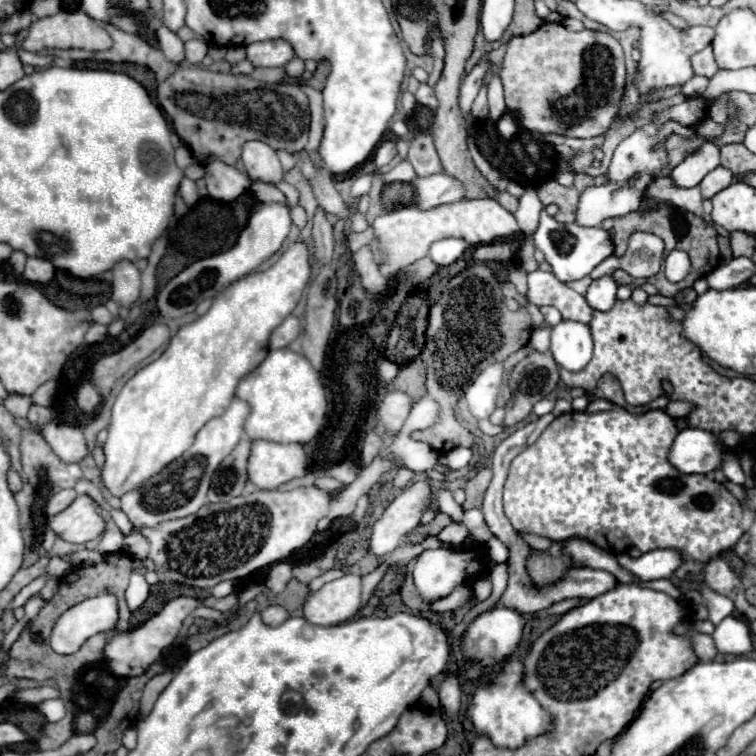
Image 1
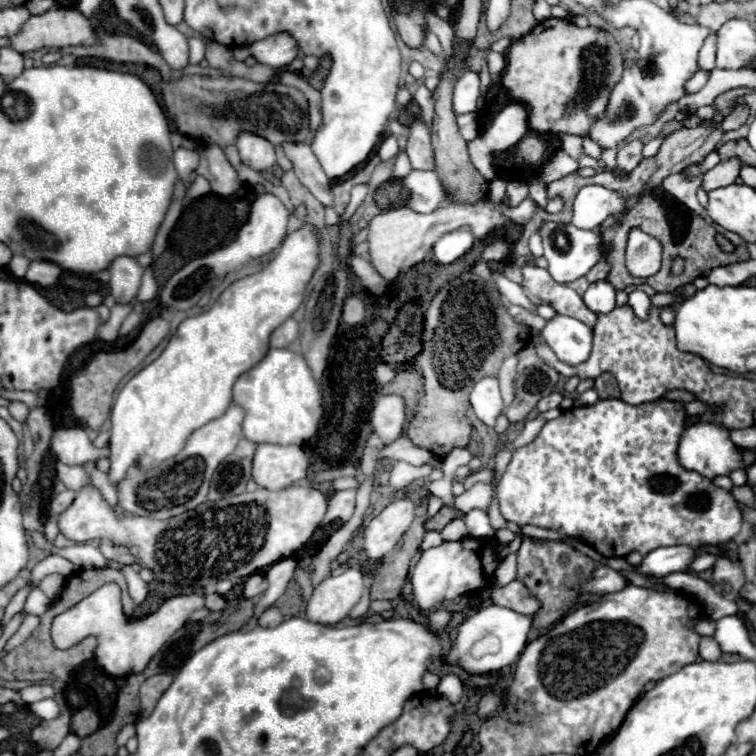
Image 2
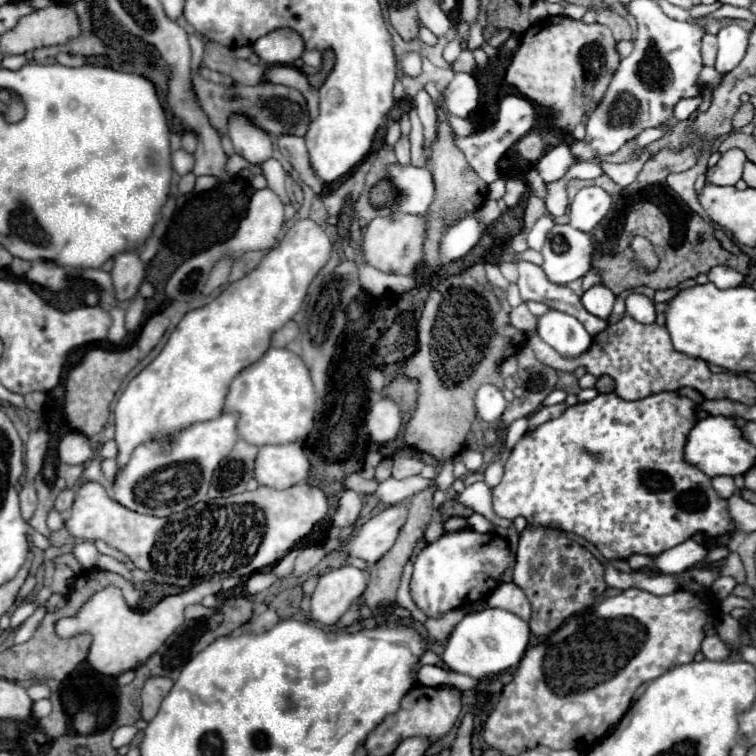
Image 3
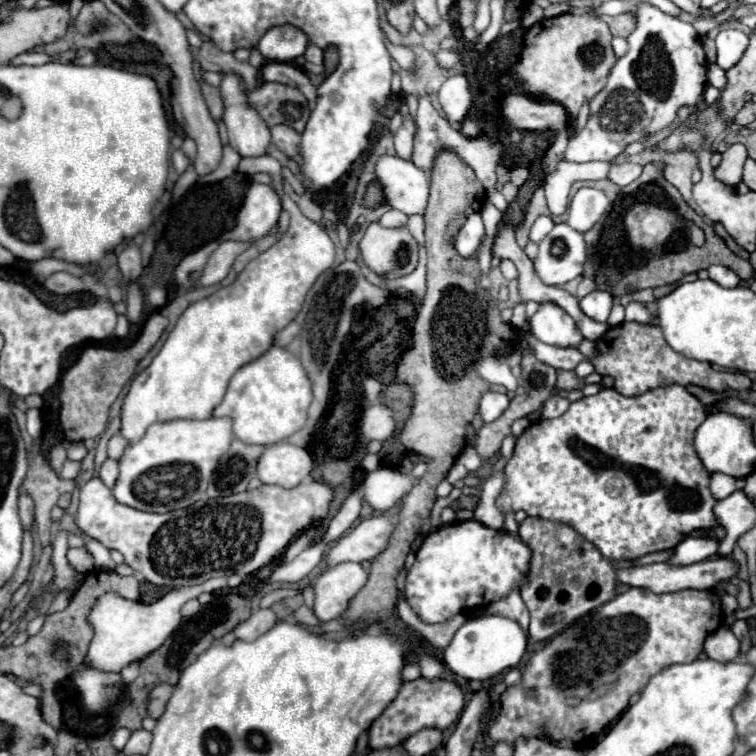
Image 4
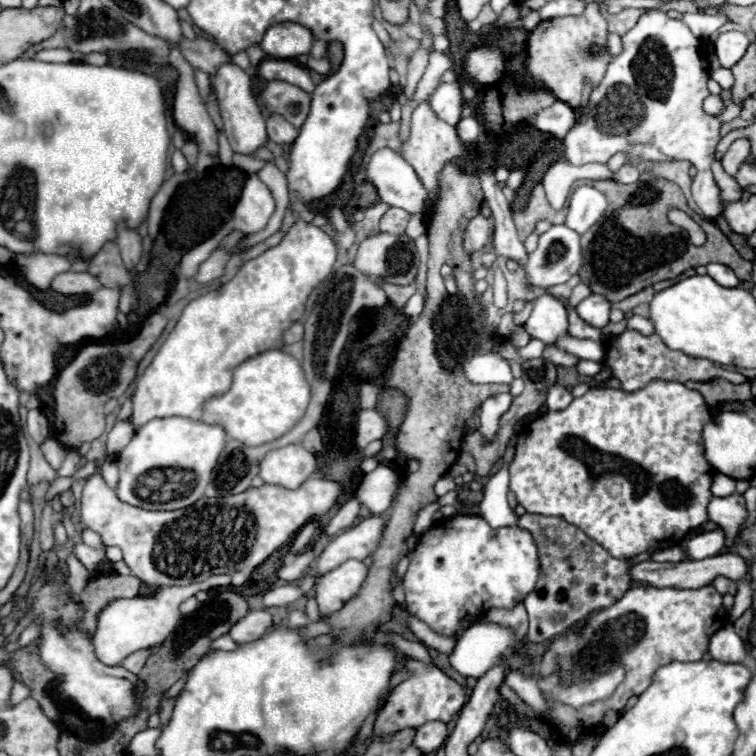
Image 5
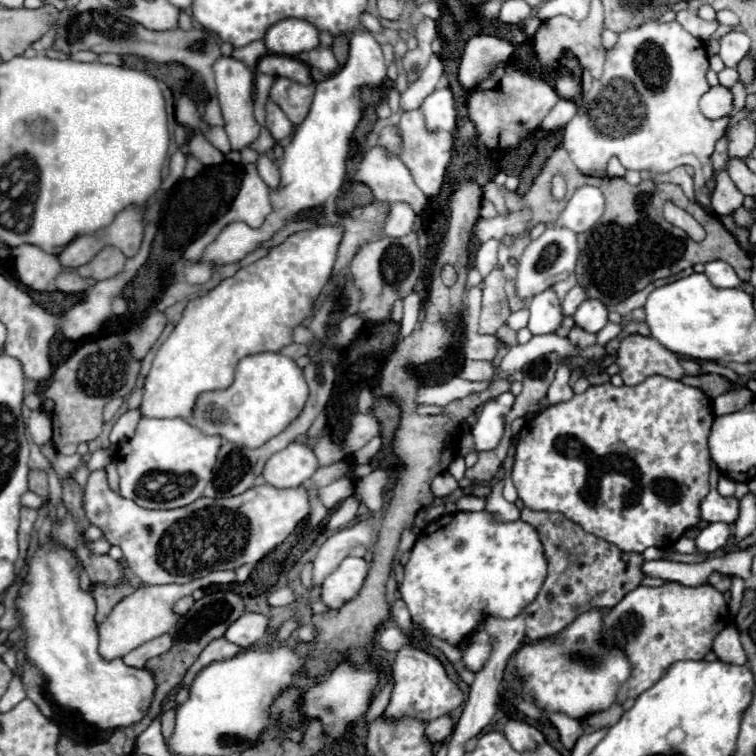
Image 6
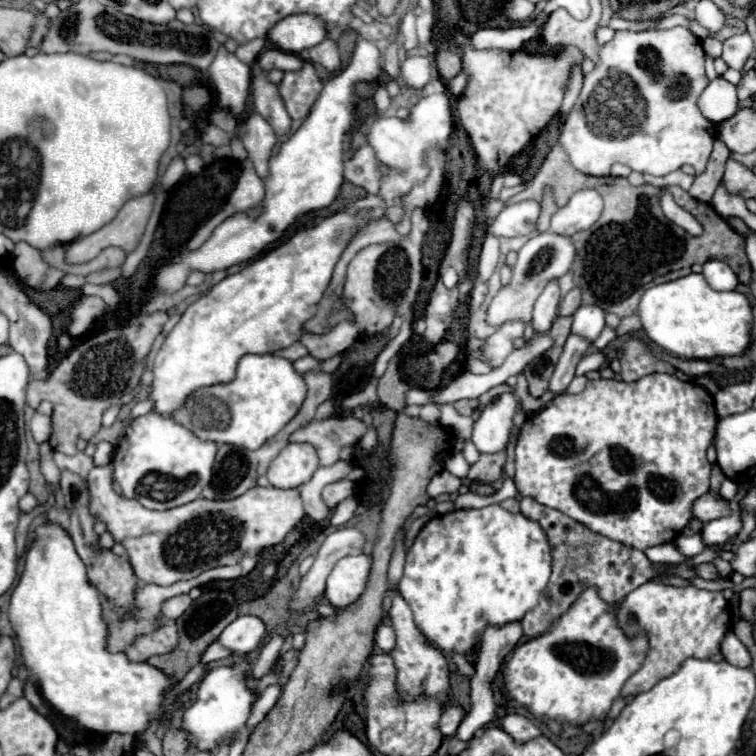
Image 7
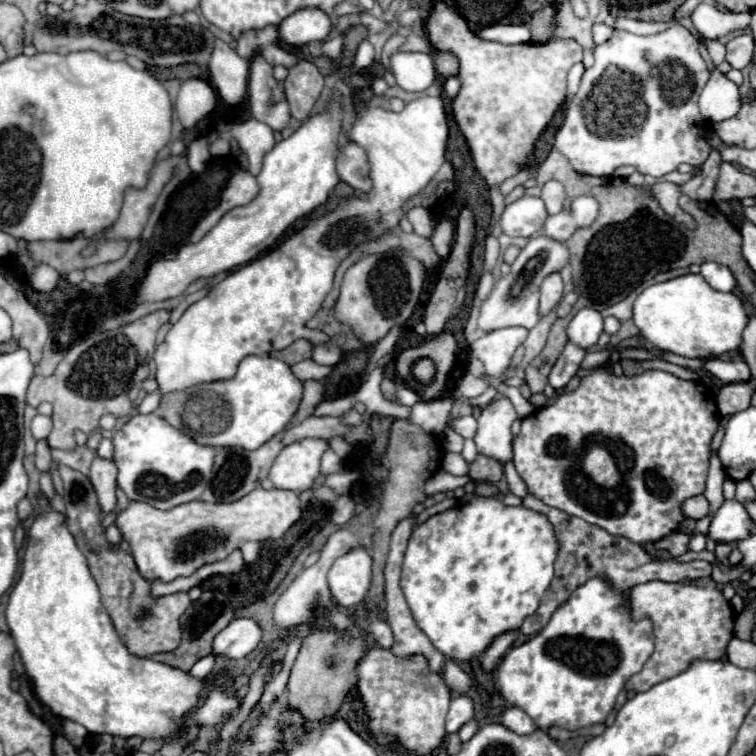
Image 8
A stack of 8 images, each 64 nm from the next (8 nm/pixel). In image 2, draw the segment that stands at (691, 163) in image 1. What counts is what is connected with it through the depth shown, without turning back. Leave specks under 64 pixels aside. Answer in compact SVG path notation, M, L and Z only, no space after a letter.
M710 152L710 154L700 162L700 164L694 164L694 166L686 168L684 172L686 172L688 176L694 176L694 174L698 174L698 172L708 172L708 170L714 168L718 162L720 162L720 156L718 156L716 152Z

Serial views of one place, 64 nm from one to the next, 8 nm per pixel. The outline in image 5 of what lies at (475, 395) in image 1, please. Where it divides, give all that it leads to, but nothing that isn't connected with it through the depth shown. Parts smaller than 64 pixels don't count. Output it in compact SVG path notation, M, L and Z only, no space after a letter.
M496 394L496 396L488 398L486 402L482 402L478 432L482 434L482 438L486 442L494 440L494 436L498 432L500 416L510 408L510 404L512 404L512 394Z

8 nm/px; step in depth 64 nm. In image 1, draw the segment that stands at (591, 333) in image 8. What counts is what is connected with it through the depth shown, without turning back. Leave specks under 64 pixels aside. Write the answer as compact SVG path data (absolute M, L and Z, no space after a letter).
M602 276L594 280L586 292L586 302L590 308L606 312L614 306L616 302L616 282L610 276Z

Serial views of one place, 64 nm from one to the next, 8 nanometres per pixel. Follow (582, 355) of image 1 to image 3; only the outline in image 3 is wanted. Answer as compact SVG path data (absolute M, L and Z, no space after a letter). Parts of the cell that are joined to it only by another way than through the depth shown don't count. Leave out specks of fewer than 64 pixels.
M548 310L538 316L536 332L546 344L564 356L580 356L592 344L592 338L584 326L574 316L558 310Z

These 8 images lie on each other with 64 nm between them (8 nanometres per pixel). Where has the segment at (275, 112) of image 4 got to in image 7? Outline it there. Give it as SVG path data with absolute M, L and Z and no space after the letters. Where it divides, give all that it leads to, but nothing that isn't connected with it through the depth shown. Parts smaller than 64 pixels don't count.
M304 62L302 72L286 72L280 82L280 94L286 102L292 120L304 120L310 114L318 92L322 90L322 80L316 76L312 62Z

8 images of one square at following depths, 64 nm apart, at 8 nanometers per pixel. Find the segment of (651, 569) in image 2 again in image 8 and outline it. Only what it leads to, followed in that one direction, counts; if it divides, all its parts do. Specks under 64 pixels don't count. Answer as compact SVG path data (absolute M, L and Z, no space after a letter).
M724 500L712 518L708 536L714 542L736 542L748 538L752 532L752 520L738 500Z

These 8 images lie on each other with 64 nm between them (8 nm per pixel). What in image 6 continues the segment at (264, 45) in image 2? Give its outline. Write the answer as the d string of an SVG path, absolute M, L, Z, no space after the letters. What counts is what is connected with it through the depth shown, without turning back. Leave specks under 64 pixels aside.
M286 18L274 24L266 36L266 48L274 54L284 56L298 56L300 52L308 52L320 44L320 30L314 28L308 20L298 18Z

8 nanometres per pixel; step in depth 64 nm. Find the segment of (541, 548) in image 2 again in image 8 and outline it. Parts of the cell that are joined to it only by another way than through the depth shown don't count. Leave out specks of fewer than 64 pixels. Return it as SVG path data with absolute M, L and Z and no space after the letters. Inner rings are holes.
M528 494L524 498L524 506L530 508L530 510L536 510L540 514L546 514L548 520L554 524L556 538L560 542L560 552L558 552L558 558L556 558L556 576L554 576L550 588L544 592L540 608L532 616L528 616L522 624L522 628L520 628L520 632L526 634L526 636L540 632L548 624L554 610L560 604L564 604L568 600L568 596L592 576L602 576L602 578L610 580L614 584L614 588L628 592L632 586L642 584L642 582L650 582L650 580L682 582L682 580L694 580L694 578L702 578L702 576L712 574L710 562L694 560L694 562L688 562L688 564L680 564L676 560L654 558L640 544L634 544L632 540L626 540L624 536L610 536L610 532L606 532L598 526L586 524L584 520L578 520L576 516L570 516L570 514L558 510L558 508L550 508L550 506L542 504L542 500L534 498L532 494ZM592 528L594 528L594 534L592 534Z

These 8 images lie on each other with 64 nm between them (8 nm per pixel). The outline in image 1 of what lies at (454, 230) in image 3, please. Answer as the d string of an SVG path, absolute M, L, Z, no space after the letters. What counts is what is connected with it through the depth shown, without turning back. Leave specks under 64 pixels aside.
M446 238L446 240L438 240L432 244L430 248L430 260L438 266L448 266L452 262L456 262L464 250L468 248L470 244L466 244L466 240L462 238Z

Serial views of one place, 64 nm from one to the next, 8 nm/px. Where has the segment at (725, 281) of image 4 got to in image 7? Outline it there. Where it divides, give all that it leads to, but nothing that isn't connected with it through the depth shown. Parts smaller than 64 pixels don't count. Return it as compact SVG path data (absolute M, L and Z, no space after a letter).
M708 260L702 270L704 278L714 290L734 290L738 286L738 278L732 272L732 268L726 262L720 260Z

